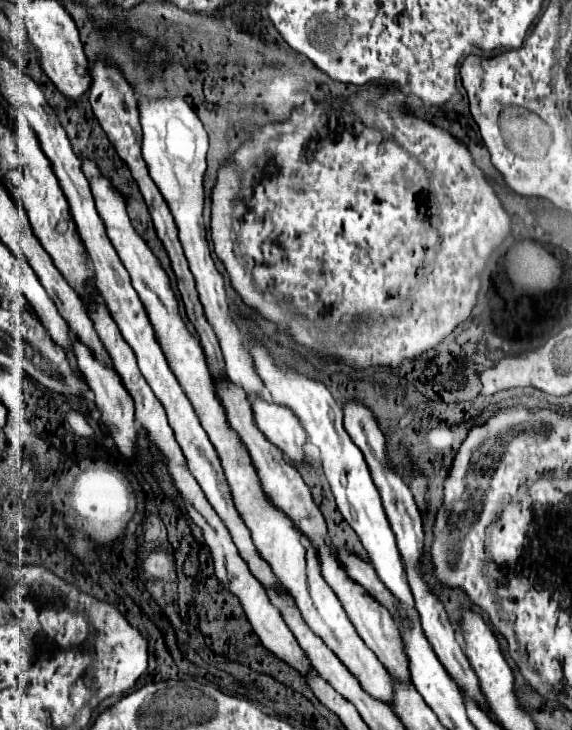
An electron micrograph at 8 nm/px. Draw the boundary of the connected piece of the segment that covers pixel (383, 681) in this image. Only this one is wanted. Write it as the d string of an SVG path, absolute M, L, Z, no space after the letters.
M84 159L82 171L90 183L90 189L92 189L94 201L96 201L96 209L106 225L108 239L116 247L120 261L124 263L126 271L132 277L132 285L148 313L148 319L154 327L154 335L166 355L166 361L168 361L170 369L174 371L186 397L190 399L192 407L196 409L196 415L220 457L226 481L232 491L236 511L240 513L242 521L250 529L250 535L254 539L254 545L258 547L258 553L262 555L262 559L266 559L266 563L270 563L274 575L278 575L282 585L296 599L296 605L302 611L302 617L310 625L310 629L356 675L356 679L366 689L366 693L374 695L376 699L386 699L390 703L392 701L390 677L388 677L384 665L378 661L378 657L366 647L366 643L362 643L362 639L358 639L354 625L350 623L350 619L346 619L346 611L342 611L342 603L338 603L338 597L334 595L334 591L330 591L330 585L322 579L322 569L318 567L318 551L314 551L314 545L310 543L310 539L306 539L306 535L302 535L302 531L298 531L294 527L292 519L288 519L286 513L278 513L278 507L274 507L274 503L268 503L262 483L258 483L258 471L250 459L250 453L246 451L246 445L242 443L238 433L232 431L232 427L226 419L226 411L222 409L222 401L218 399L218 393L214 393L214 381L210 377L202 345L186 329L186 323L178 311L178 301L170 287L170 279L168 279L166 271L162 269L160 261L150 251L146 241L132 227L132 223L126 215L124 197L110 185L110 181L106 177L100 175L94 161Z

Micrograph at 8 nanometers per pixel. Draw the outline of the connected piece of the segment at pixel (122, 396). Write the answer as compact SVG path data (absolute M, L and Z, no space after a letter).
M68 327L68 335L72 339L70 349L72 349L74 357L76 357L76 363L78 363L80 371L82 371L82 375L86 377L88 387L94 393L94 403L100 409L102 421L110 429L110 435L112 435L118 451L122 455L126 455L126 457L134 457L138 427L136 427L136 421L134 421L134 403L130 399L130 393L126 391L120 375L112 367L106 367L106 363L98 363L98 357L94 355L94 351L90 351L90 347L86 347L82 341L78 341L78 337L74 335L74 331L70 331L70 327Z

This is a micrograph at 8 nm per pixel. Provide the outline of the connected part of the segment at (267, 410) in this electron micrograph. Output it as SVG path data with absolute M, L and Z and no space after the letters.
M252 397L254 423L266 435L270 443L274 443L288 461L300 463L304 459L302 445L306 441L306 431L296 419L296 415L282 405L266 401L264 397Z

